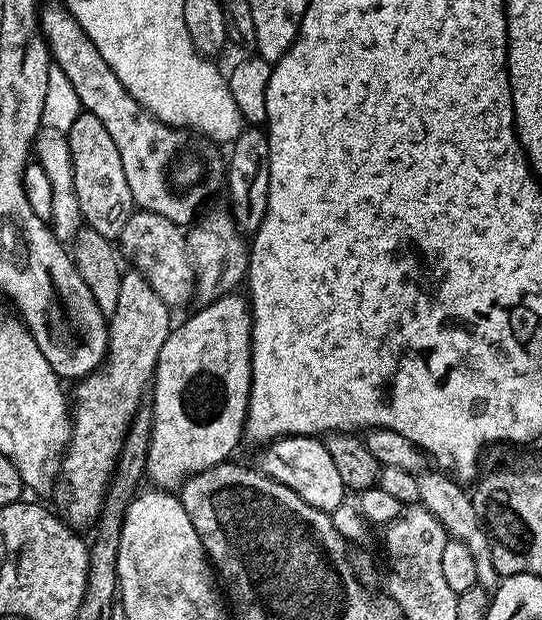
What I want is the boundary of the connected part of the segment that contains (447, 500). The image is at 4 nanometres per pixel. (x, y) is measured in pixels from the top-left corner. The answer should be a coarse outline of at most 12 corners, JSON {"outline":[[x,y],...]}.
{"outline":[[439,469],[416,475],[422,506],[474,557],[489,593],[502,576],[471,494]]}

